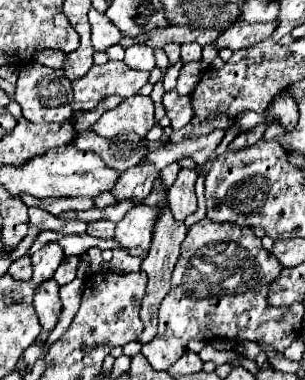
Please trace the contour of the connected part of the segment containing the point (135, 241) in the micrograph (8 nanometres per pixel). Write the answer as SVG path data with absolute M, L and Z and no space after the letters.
M135 205L123 221L115 227L115 239L125 249L149 249L153 239L153 227L161 213L161 207L147 207L147 205Z

